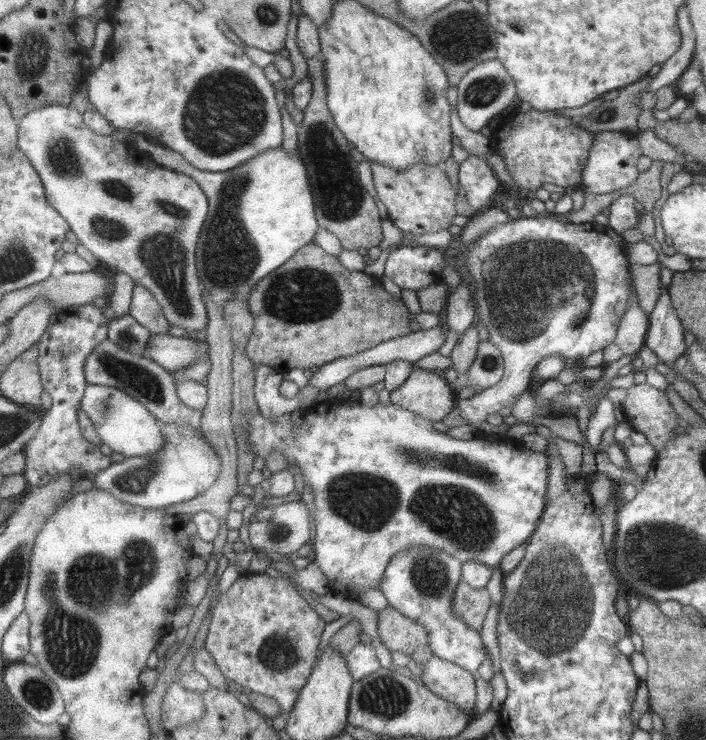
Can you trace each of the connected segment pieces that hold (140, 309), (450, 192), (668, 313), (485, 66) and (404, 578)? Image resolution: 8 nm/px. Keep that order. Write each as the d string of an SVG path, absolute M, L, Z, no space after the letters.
M134 285L129 315L152 333L170 335L175 332L165 317L158 299L142 285Z
M368 161L376 188L376 200L380 200L388 212L389 220L404 233L422 235L448 229L456 214L457 191L450 183L443 166L414 164L404 171Z
M662 286L653 311L649 314L649 327L645 346L654 351L659 361L674 370L674 361L685 354L684 327L672 306L667 288Z
M499 58L476 63L457 85L458 102L457 113L466 128L481 131L490 120L497 117L505 110L517 94L516 81L510 76L506 67Z
M408 547L392 556L382 575L379 590L390 606L429 630L428 642L434 655L476 673L490 653L482 642L480 632L451 613L453 594L461 581L462 565L460 559L446 551L432 547Z

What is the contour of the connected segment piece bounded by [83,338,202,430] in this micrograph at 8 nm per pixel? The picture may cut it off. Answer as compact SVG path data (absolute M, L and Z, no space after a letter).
M106 338L92 349L83 366L86 369L84 377L88 385L103 385L126 392L144 405L157 421L164 424L178 426L178 428L190 424L194 430L200 429L202 411L190 409L179 400L173 374L160 367L160 364L142 355L133 355Z

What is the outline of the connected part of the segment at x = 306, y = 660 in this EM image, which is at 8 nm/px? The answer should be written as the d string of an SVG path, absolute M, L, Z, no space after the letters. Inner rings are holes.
M248 571L239 575L212 609L205 648L228 680L234 680L251 692L273 698L284 714L292 710L302 687L308 682L320 650L325 624L314 611L313 602L304 599L287 578Z

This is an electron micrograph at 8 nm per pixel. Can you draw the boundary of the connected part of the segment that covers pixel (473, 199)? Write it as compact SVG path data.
M469 155L468 159L460 164L459 184L464 188L475 214L483 206L490 206L491 198L500 182L494 176L490 164L478 155Z

